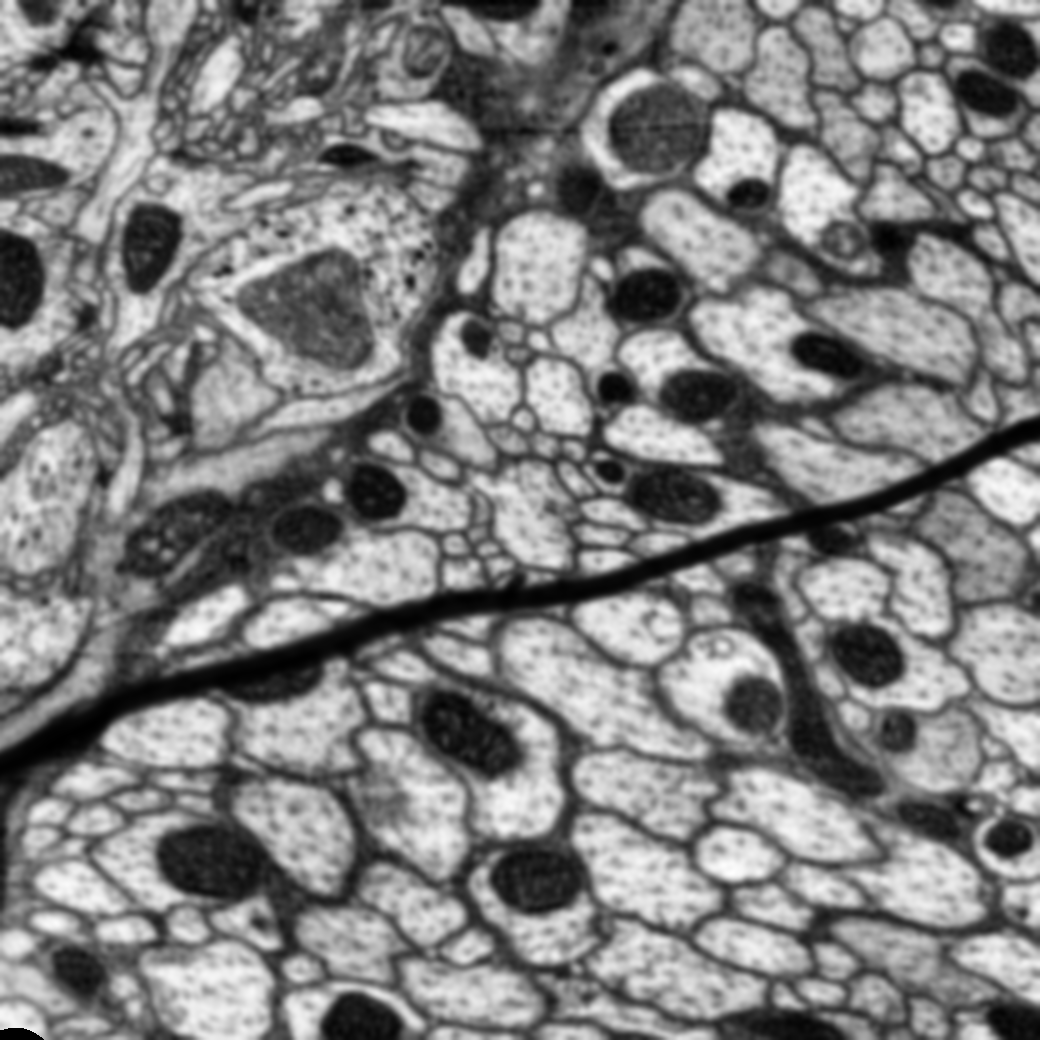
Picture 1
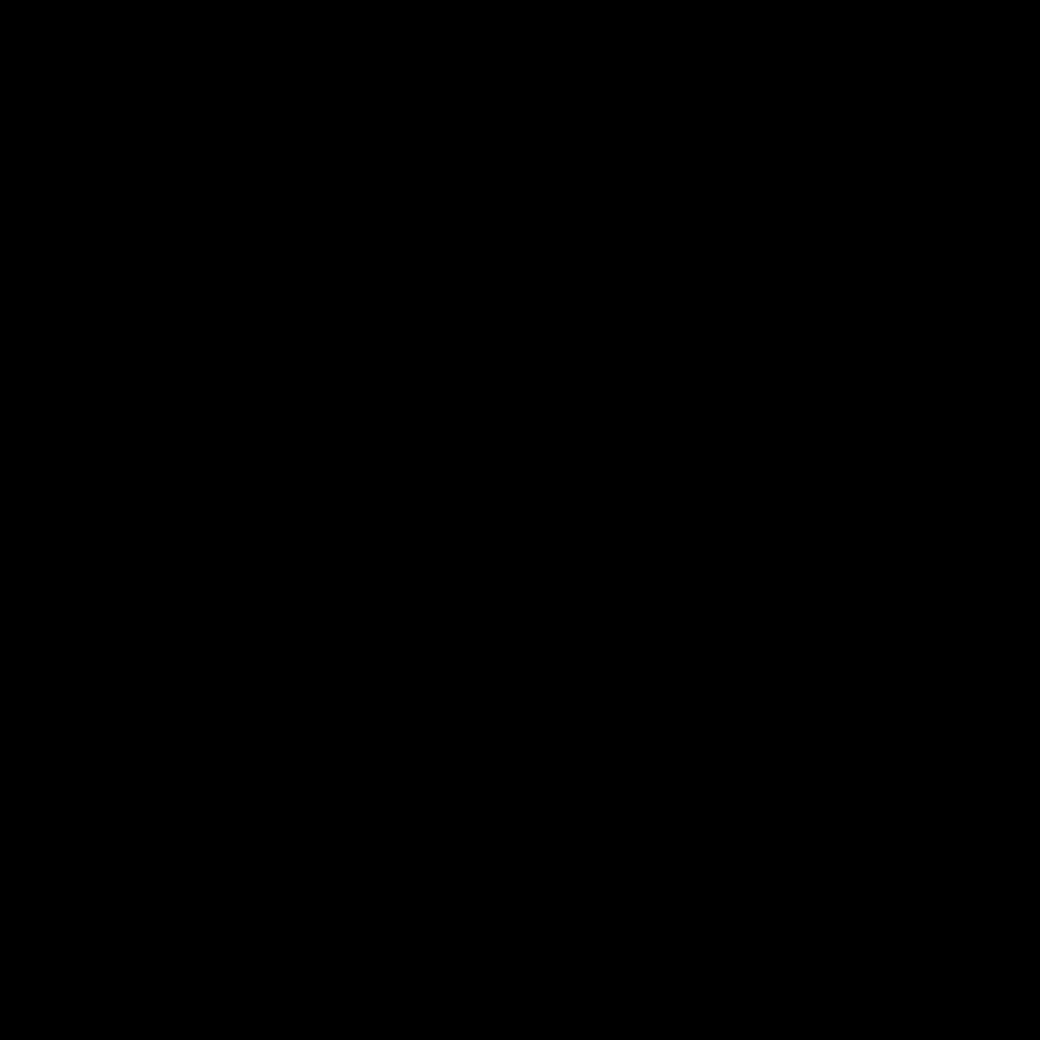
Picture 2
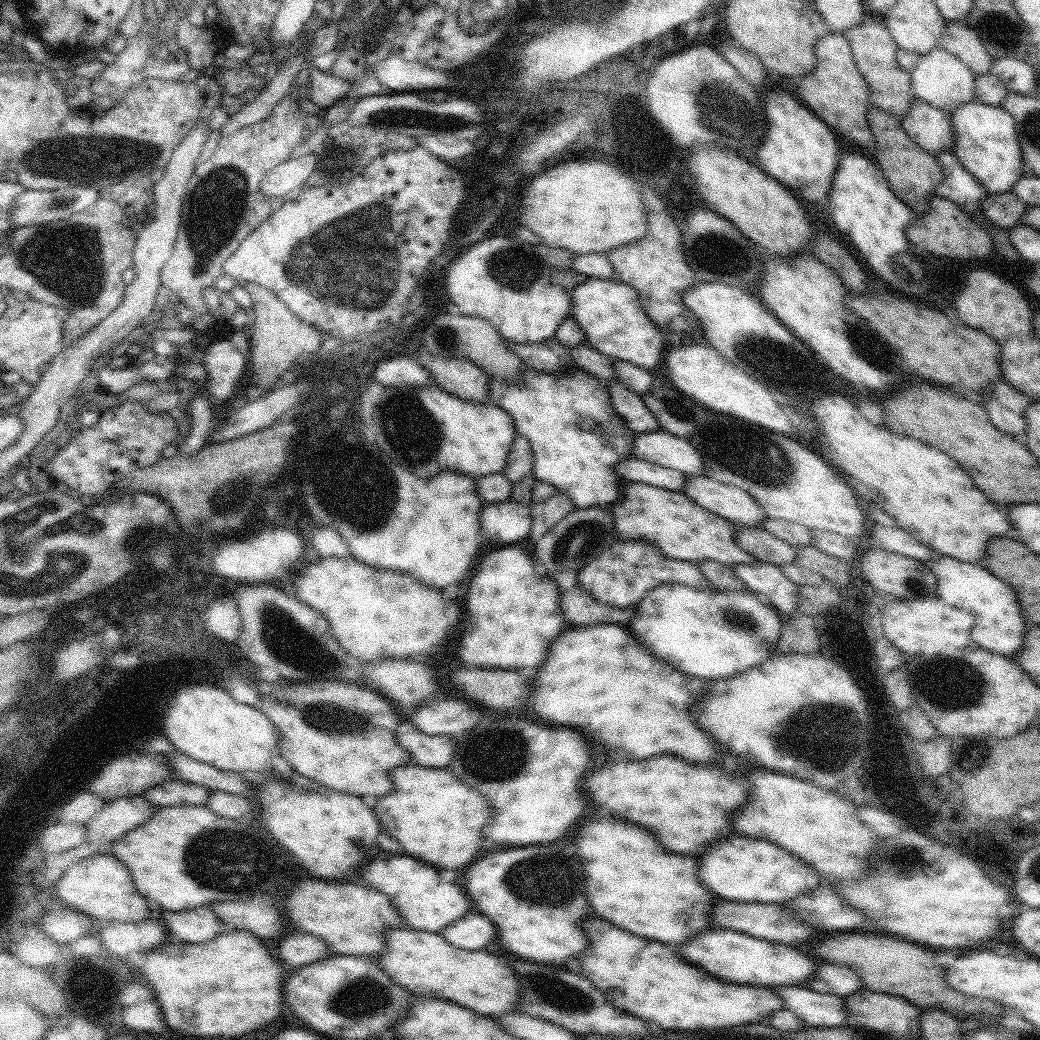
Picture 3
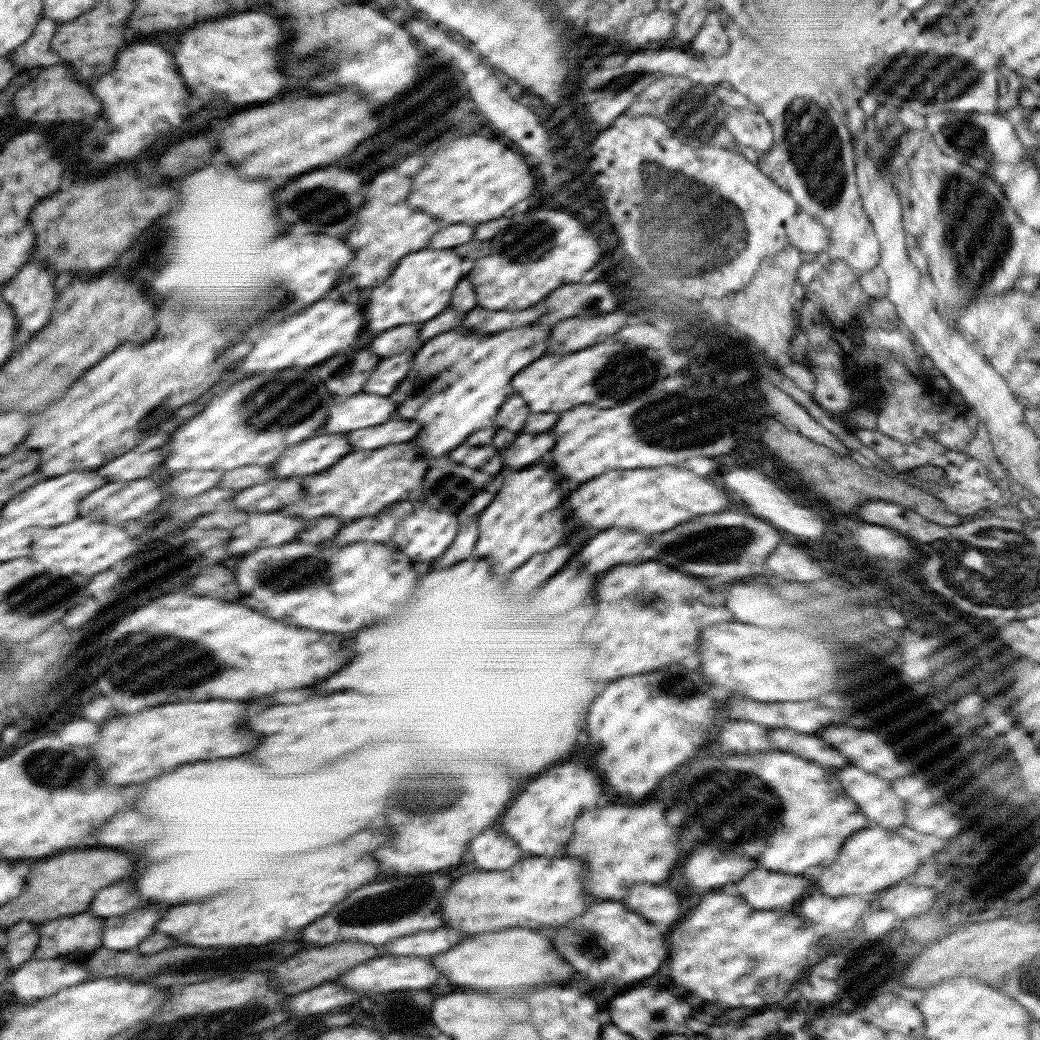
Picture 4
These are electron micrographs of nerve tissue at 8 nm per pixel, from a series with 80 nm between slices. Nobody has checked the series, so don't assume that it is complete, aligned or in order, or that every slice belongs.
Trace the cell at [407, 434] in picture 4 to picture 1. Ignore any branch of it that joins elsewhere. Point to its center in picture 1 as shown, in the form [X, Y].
[596, 536]

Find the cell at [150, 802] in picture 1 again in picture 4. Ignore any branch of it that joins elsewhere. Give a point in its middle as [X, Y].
[811, 747]

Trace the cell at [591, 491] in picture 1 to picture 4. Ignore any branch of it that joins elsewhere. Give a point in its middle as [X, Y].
[393, 369]

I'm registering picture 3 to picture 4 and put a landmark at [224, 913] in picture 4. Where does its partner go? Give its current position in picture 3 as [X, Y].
[697, 992]

